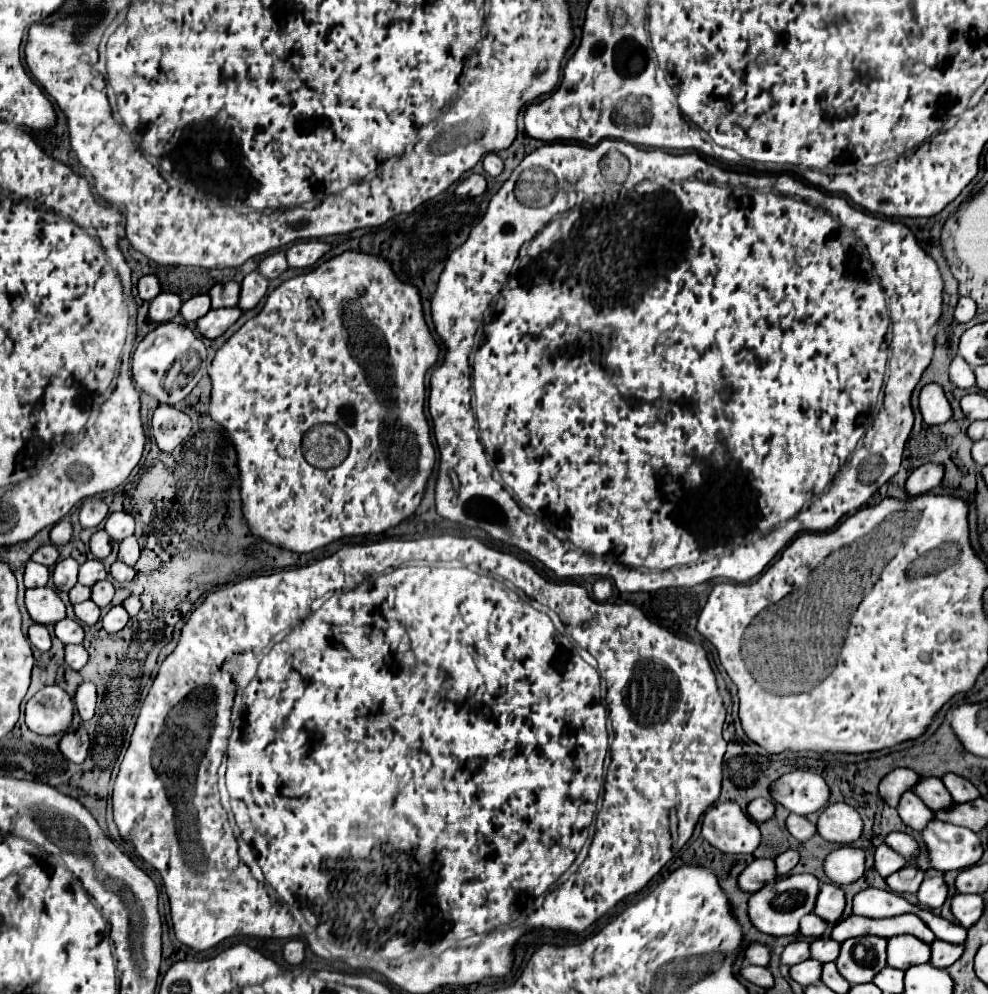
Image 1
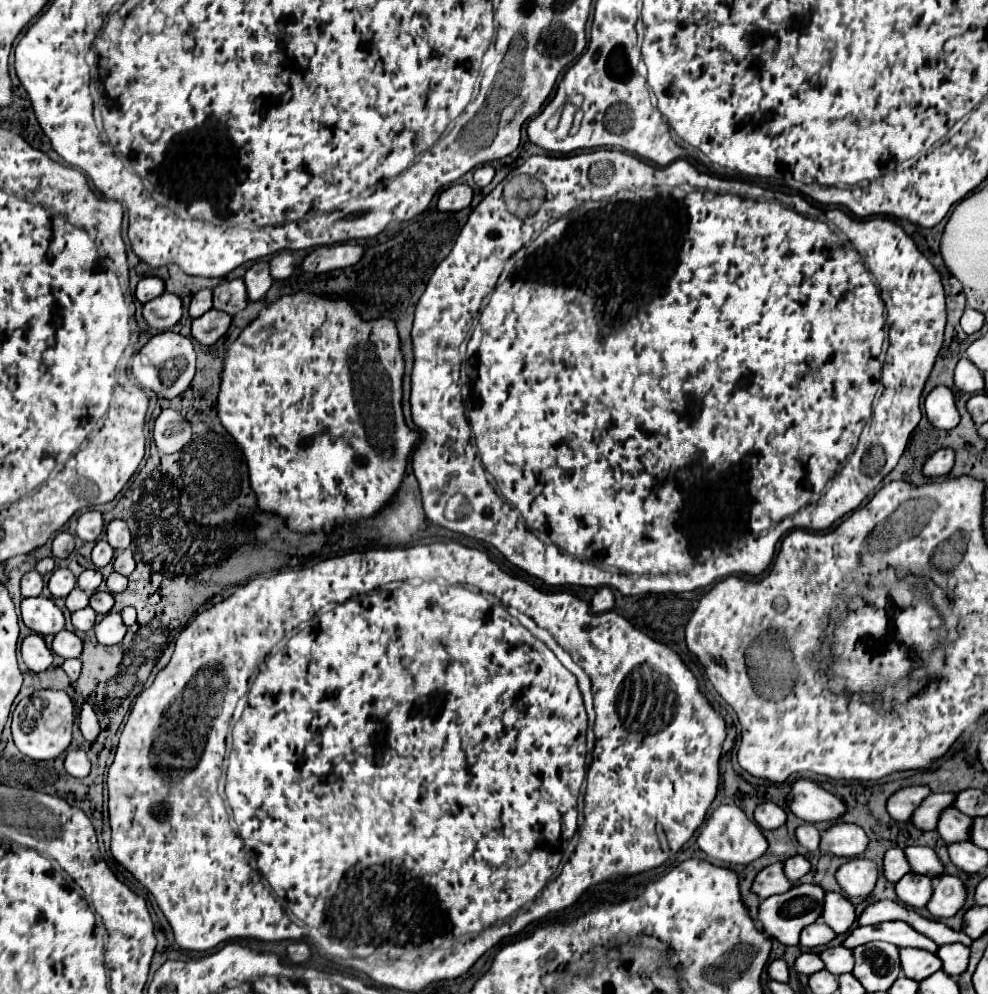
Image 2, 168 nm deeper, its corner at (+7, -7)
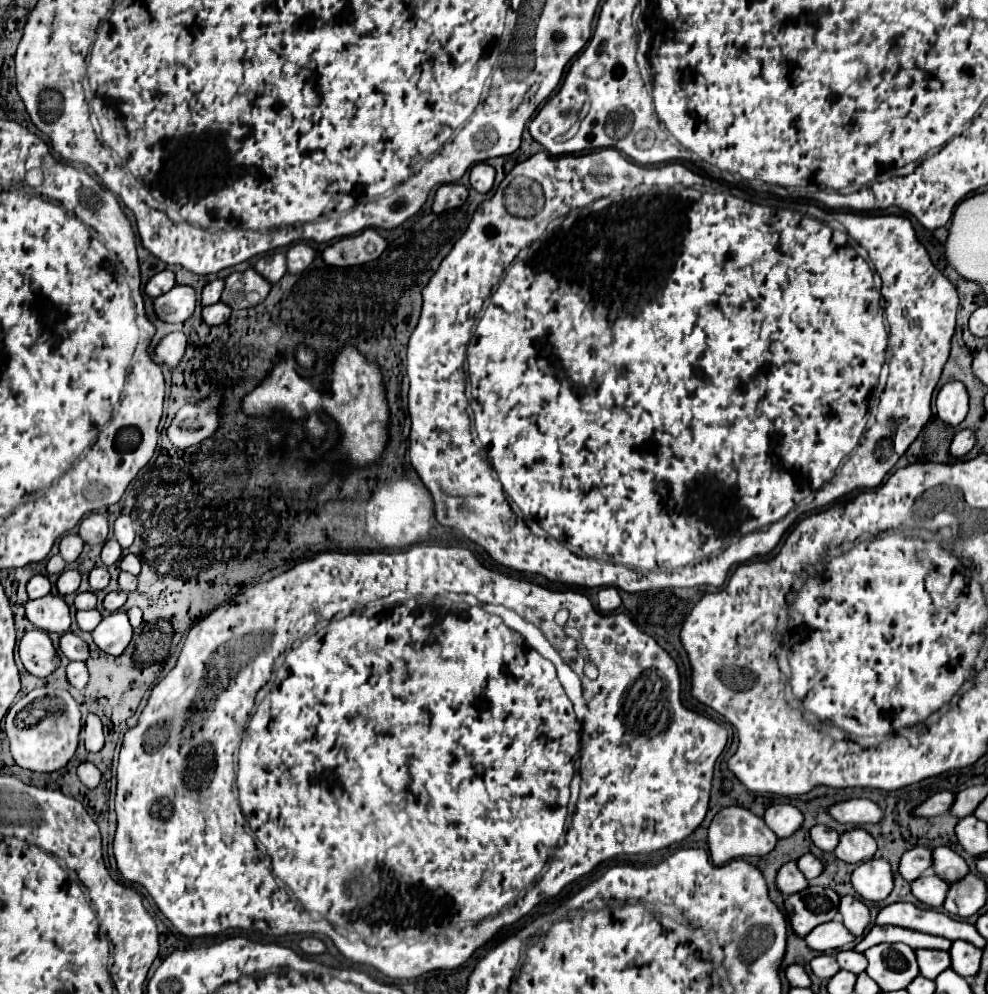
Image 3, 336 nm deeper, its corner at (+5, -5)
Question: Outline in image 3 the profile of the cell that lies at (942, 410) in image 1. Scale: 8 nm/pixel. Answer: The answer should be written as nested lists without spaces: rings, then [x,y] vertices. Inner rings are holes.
[[[946,382],[936,398],[938,416],[950,424],[958,426],[968,414],[968,392],[962,382]]]

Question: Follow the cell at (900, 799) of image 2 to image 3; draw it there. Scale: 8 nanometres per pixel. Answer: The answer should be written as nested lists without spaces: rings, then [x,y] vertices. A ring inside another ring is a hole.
[[[948,790],[936,792],[924,804],[920,804],[914,810],[914,814],[916,816],[926,816],[926,818],[930,818],[930,816],[942,816],[942,814],[946,814],[950,810],[950,804],[954,804],[954,792],[948,792]]]

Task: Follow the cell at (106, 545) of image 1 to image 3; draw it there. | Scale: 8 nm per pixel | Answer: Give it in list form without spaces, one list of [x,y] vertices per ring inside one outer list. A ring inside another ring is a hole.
[[[114,538],[108,540],[108,542],[104,544],[104,548],[102,548],[102,562],[104,562],[106,566],[112,566],[112,564],[116,564],[116,562],[120,560],[120,556],[122,556],[120,544],[118,544]]]

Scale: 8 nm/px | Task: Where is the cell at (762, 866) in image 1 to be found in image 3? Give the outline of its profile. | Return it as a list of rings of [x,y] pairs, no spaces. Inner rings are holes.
[[[788,862],[780,868],[778,872],[778,878],[776,878],[776,884],[780,888],[780,892],[784,896],[790,896],[790,894],[798,894],[802,892],[804,888],[808,888],[808,880],[806,876],[798,870],[796,862]]]

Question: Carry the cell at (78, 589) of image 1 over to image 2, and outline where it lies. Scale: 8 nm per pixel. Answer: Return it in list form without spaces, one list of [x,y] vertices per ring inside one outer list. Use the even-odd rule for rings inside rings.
[[[74,588],[68,596],[66,596],[66,608],[70,612],[76,612],[80,608],[86,608],[88,606],[88,594],[84,594],[84,590],[80,588]]]

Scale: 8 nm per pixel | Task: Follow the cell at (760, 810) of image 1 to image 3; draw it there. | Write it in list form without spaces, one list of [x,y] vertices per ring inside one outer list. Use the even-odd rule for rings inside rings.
[[[774,804],[766,810],[764,820],[778,838],[788,838],[802,826],[804,816],[792,804]]]

